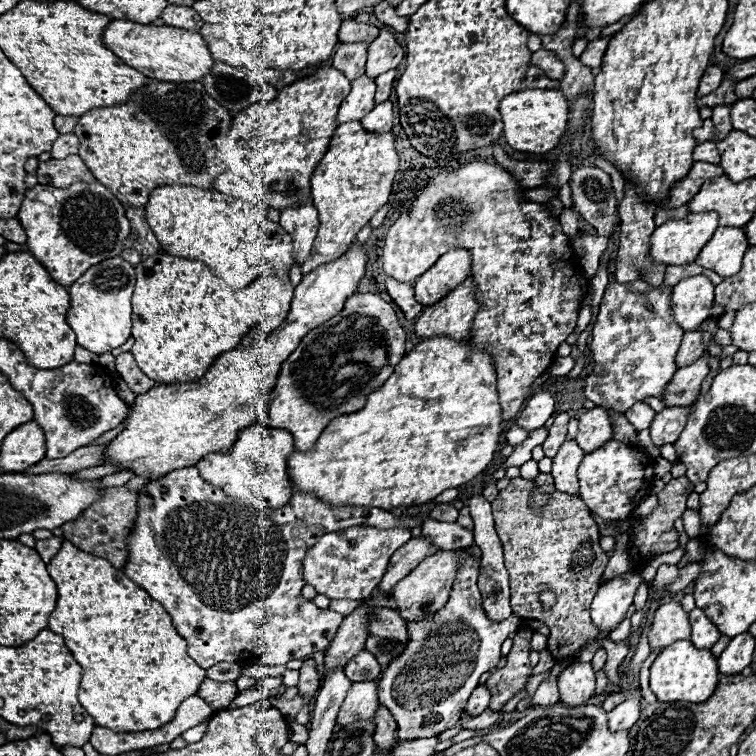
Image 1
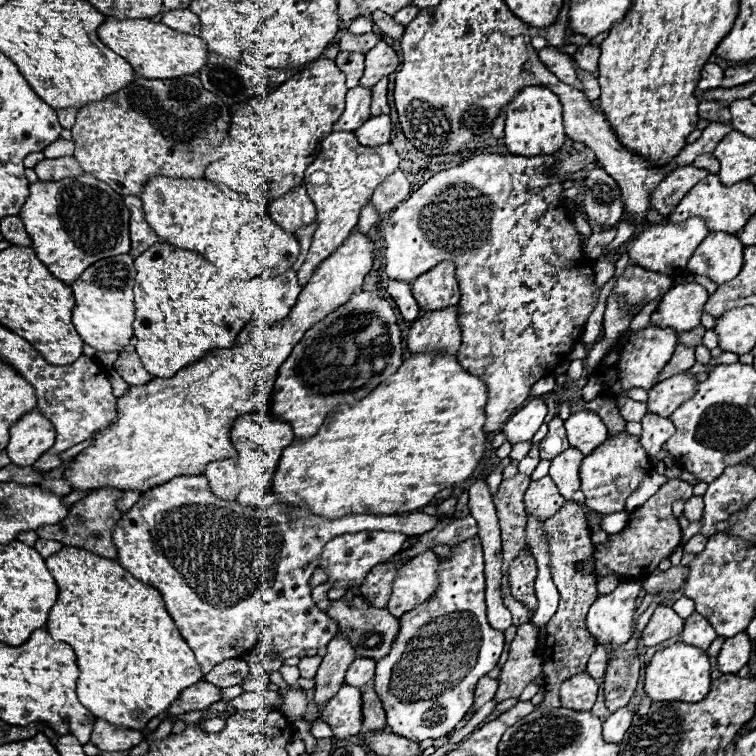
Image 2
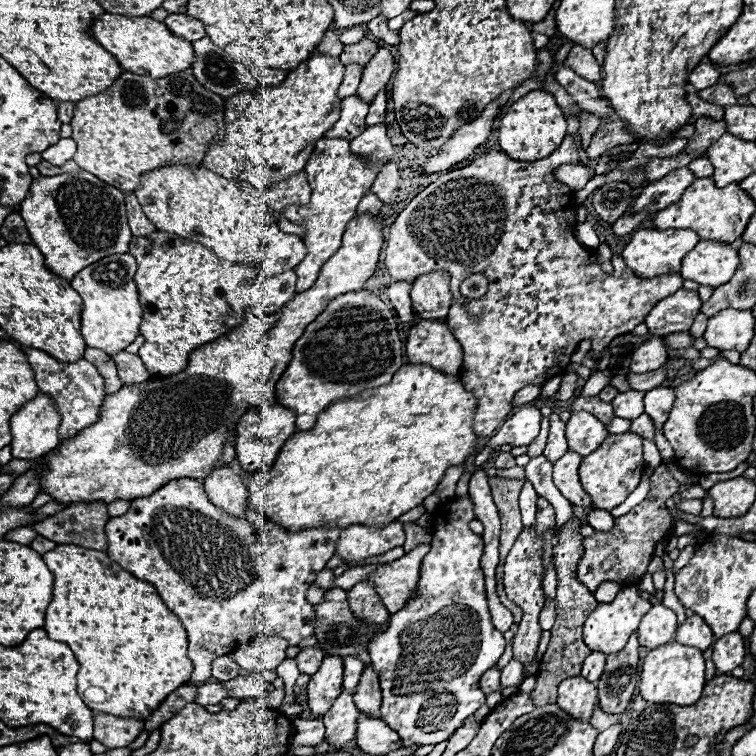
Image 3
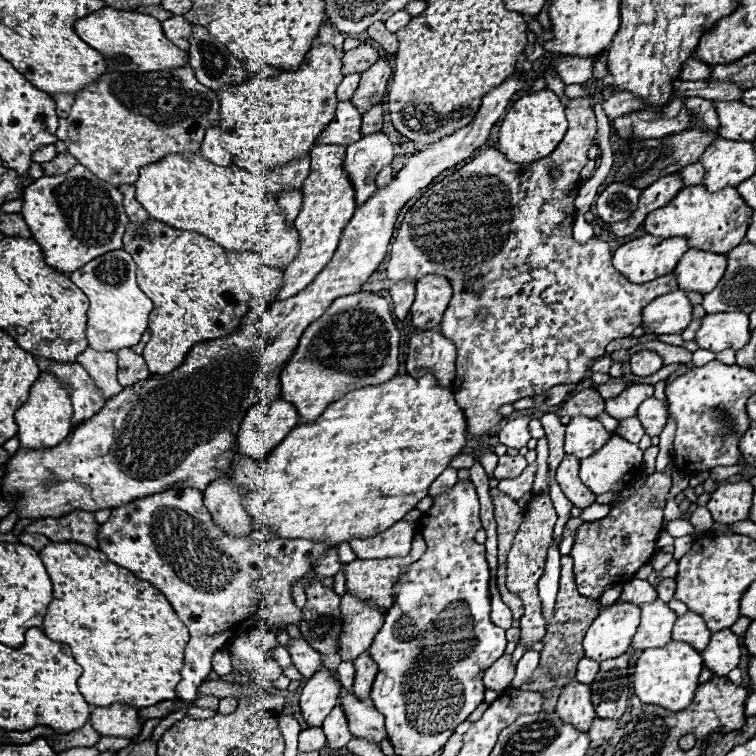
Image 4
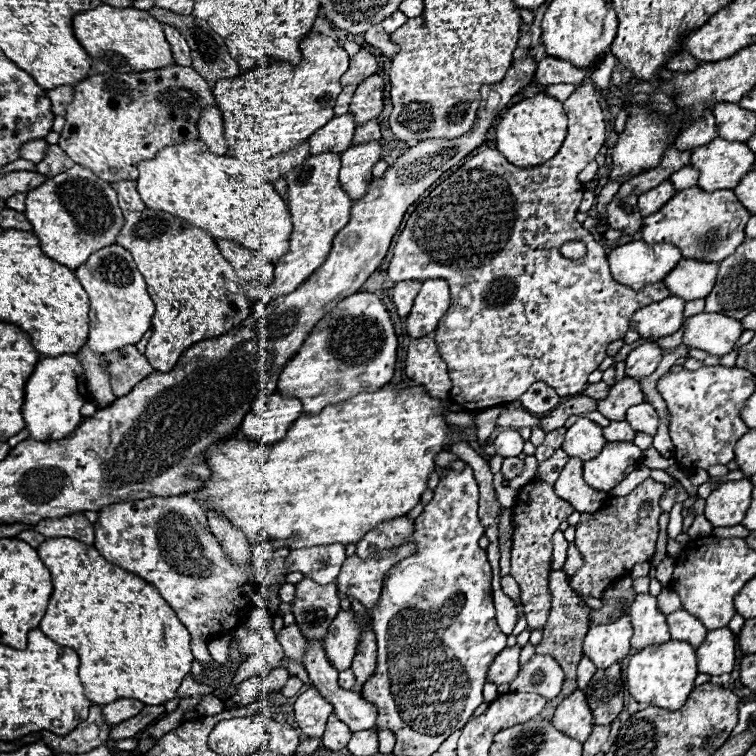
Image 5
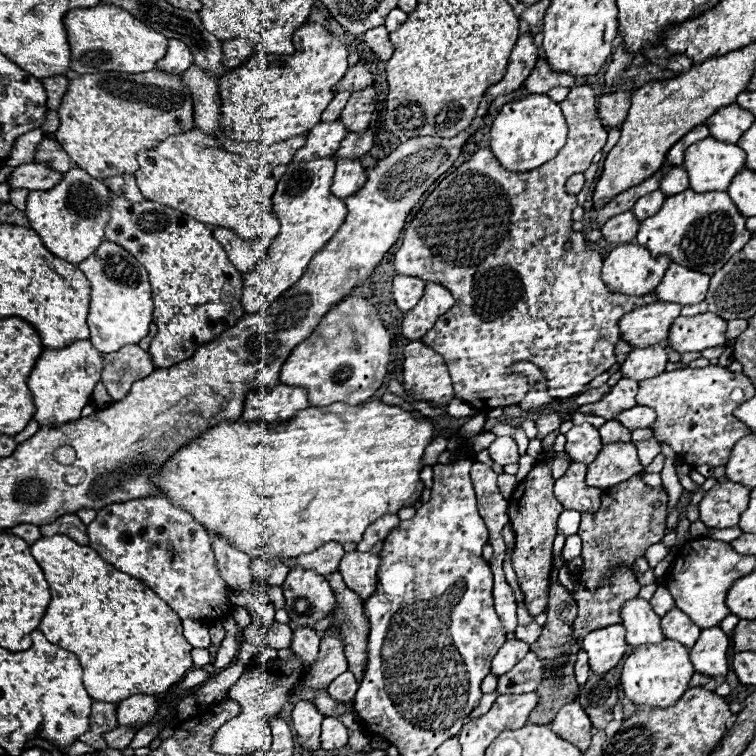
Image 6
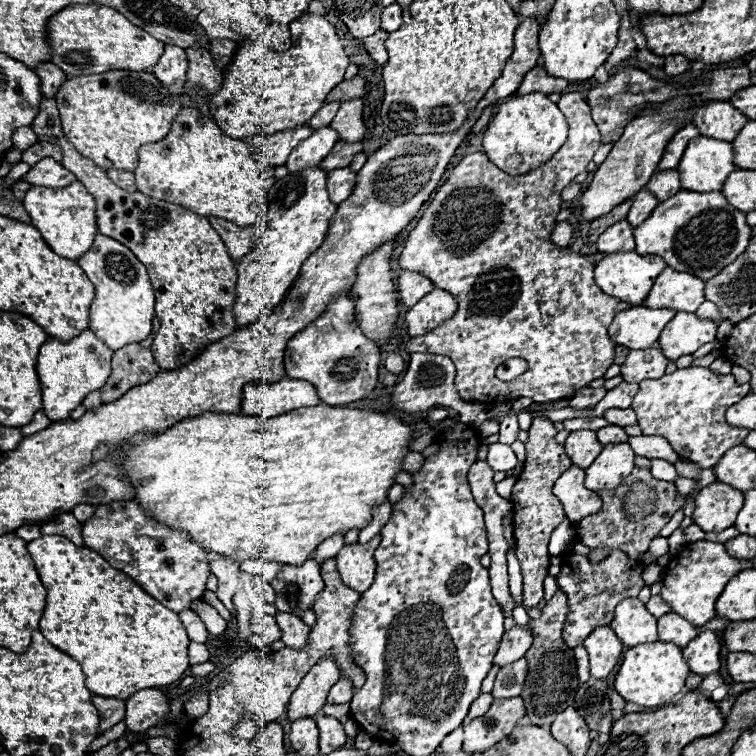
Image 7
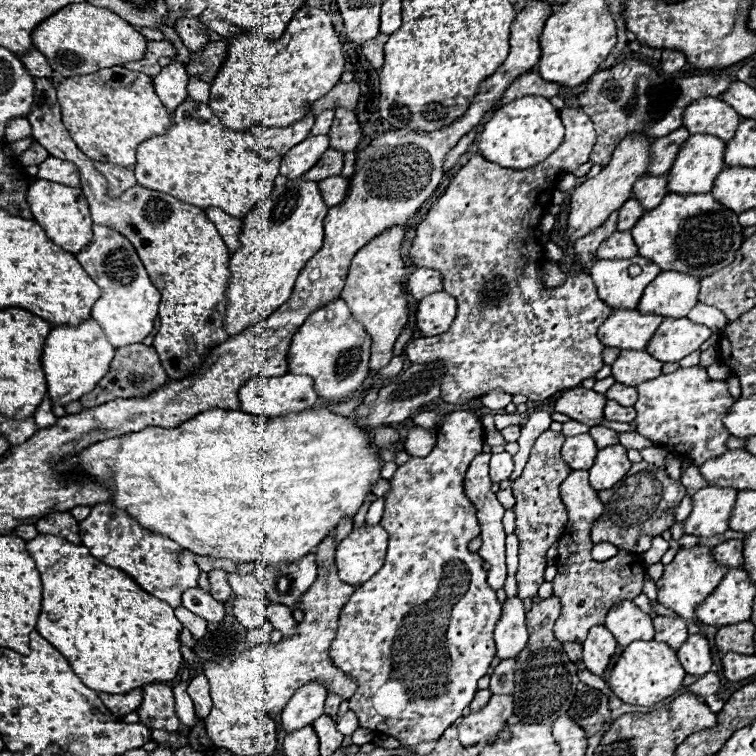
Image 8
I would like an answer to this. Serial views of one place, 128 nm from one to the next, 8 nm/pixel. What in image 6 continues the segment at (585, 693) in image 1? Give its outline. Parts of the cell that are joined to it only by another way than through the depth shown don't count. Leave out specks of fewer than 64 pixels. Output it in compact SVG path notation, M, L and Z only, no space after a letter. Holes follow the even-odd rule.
M578 700L562 706L562 710L556 714L556 718L550 722L552 730L562 736L564 740L578 746L582 752L590 746L592 738L592 722L578 704Z

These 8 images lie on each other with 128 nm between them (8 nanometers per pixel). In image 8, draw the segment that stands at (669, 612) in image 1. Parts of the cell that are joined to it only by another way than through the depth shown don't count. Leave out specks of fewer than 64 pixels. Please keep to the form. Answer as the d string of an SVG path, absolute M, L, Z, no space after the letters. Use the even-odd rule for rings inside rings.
M622 600L610 608L604 624L620 646L628 646L636 640L654 640L654 628L650 614L642 612L632 600Z

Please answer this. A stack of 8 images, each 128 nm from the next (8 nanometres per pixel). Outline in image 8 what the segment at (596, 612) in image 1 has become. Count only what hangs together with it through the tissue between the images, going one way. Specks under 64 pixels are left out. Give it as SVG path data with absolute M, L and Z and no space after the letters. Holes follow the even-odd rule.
M594 626L594 628L590 628L588 638L586 638L586 642L582 646L584 646L582 656L584 656L586 668L592 674L602 676L604 670L608 668L608 664L610 664L612 654L616 652L618 642L614 640L614 636L604 626Z

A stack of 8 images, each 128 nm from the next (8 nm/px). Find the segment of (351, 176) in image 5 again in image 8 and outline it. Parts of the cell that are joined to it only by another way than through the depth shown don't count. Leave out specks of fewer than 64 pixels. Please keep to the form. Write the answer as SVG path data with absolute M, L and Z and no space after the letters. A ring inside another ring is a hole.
M330 176L320 182L320 192L328 206L338 206L344 202L344 198L348 194L348 186L350 186L350 178Z

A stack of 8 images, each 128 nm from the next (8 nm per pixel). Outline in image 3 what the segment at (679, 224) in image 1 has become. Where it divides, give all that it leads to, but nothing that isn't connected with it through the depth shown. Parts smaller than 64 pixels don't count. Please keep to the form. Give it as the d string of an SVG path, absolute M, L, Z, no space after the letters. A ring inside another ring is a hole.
M646 228L646 230L638 230L634 232L632 240L626 244L622 258L626 262L626 266L630 270L634 270L634 274L642 276L642 278L650 278L650 276L658 276L658 274L666 274L666 272L680 272L680 262L684 260L684 256L698 244L698 234L694 230L656 230L656 228Z

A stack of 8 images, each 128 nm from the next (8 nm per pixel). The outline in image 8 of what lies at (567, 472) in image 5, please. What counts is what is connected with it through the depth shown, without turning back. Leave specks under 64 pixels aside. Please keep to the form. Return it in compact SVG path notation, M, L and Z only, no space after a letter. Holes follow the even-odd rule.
M572 470L568 474L568 478L560 484L560 498L568 510L568 524L566 524L566 534L562 534L558 544L558 558L556 558L558 574L552 580L554 596L562 600L562 612L554 626L554 632L562 644L564 642L582 644L592 626L604 624L606 612L614 604L618 604L618 600L634 600L642 592L644 562L638 554L630 554L626 550L620 550L616 556L606 562L592 560L590 528L604 508L596 496L596 490L588 484L586 470Z

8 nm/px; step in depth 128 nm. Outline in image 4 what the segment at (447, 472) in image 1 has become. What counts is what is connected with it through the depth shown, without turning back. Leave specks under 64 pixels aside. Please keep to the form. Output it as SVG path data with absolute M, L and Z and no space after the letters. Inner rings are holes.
M398 374L384 384L366 386L366 388L358 388L354 392L348 392L340 400L332 402L314 424L298 424L294 430L290 430L286 440L282 440L282 444L278 444L278 448L274 448L274 452L270 454L268 460L258 462L258 460L252 460L252 458L238 458L238 464L234 466L232 482L238 484L242 494L244 494L244 508L246 508L248 516L252 518L254 530L268 528L278 538L326 540L328 544L336 546L336 544L342 544L342 542L352 540L352 538L374 536L374 534L384 532L386 528L394 526L398 520L402 520L406 512L414 510L416 504L424 496L428 496L430 484L442 474L444 468L450 466L452 458L458 456L464 450L464 446L466 446L466 418L464 418L462 408L454 400L454 392L450 388L440 386L432 374L424 374L420 378L414 378L414 376L408 376L408 374L402 374L402 376Z

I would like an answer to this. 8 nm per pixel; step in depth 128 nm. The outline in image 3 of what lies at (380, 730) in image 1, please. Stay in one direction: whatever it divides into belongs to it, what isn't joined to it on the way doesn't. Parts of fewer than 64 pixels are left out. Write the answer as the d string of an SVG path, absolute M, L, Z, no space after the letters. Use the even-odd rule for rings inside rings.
M368 664L362 678L360 678L360 684L354 692L354 702L358 706L358 710L362 714L368 714L368 716L374 716L374 718L380 718L380 704L382 704L382 692L380 692L380 682L378 682L378 676L376 672L372 670L372 666Z

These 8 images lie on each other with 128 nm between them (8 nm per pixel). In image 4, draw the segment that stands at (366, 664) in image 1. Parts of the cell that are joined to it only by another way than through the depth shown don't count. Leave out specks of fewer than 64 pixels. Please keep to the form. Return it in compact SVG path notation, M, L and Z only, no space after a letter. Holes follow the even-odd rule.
M340 662L340 666L336 668L336 672L338 672L338 676L340 676L342 686L344 686L346 690L352 690L352 682L354 682L354 674L356 674L354 664L352 664L352 662Z

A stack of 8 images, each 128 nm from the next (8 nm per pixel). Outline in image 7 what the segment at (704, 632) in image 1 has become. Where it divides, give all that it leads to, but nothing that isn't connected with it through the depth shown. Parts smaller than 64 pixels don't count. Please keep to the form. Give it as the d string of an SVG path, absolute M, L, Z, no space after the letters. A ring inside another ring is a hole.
M668 612L658 618L658 634L662 642L672 642L684 648L690 640L694 640L698 628L694 628L694 624L690 624L688 620L682 620L682 616Z

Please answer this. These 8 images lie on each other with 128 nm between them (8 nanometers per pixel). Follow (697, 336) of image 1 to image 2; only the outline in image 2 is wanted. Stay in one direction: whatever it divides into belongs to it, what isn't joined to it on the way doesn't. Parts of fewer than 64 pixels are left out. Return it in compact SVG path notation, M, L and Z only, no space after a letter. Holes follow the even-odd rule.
M678 344L678 346L676 346L676 352L674 352L672 358L670 358L670 362L668 362L666 368L662 370L658 382L666 380L666 378L670 378L670 376L674 376L674 374L678 374L678 372L684 372L684 370L692 368L694 362L696 362L696 360L694 360L694 346Z

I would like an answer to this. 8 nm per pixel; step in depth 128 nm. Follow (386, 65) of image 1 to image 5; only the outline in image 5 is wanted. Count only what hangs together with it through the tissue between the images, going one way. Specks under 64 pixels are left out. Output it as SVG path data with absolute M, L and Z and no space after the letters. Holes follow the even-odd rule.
M372 74L358 84L358 90L350 102L350 112L354 114L356 124L364 124L382 112L382 92L384 78L380 74Z

